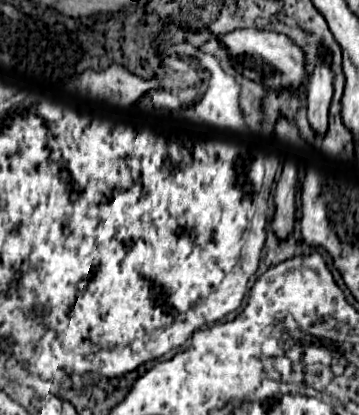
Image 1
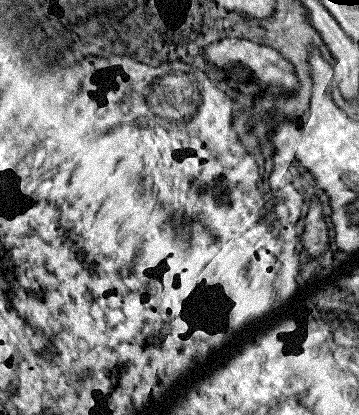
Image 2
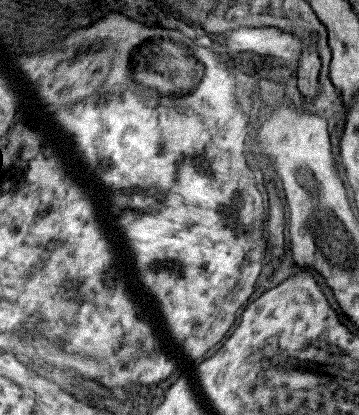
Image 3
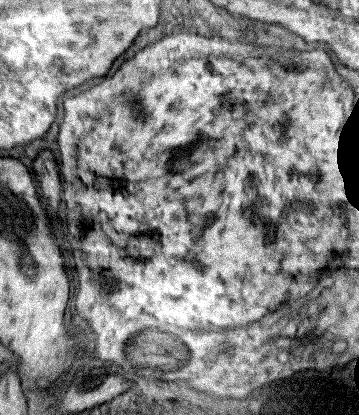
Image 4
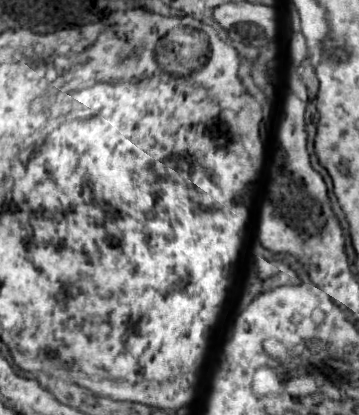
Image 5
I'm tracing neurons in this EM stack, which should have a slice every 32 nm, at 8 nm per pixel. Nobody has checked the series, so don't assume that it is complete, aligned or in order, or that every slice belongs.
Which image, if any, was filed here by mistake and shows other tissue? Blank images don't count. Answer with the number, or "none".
none

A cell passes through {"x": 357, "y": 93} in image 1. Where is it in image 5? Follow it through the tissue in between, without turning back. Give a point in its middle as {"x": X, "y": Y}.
{"x": 316, "y": 29}

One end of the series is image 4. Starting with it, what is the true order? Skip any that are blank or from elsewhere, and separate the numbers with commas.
4, 5, 2, 1, 3

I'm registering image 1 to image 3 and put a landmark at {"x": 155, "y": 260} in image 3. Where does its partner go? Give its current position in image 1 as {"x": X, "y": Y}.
{"x": 178, "y": 226}

